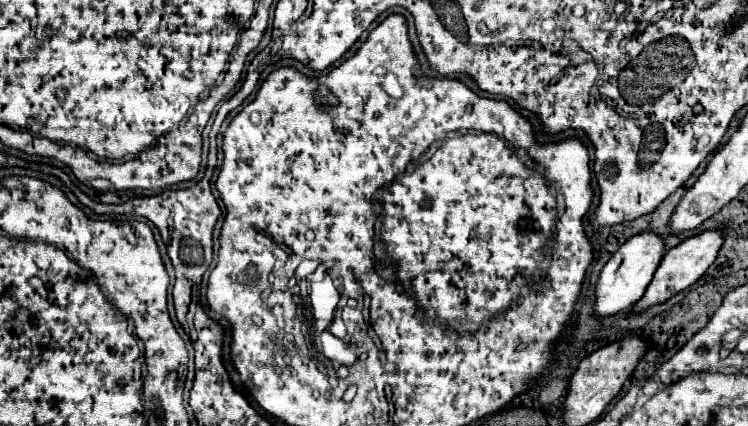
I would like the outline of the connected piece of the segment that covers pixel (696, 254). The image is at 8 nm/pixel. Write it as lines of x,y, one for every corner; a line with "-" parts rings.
710,228
710,230
704,230
700,232
698,236
690,236
686,240
682,240
678,246
670,248
662,260
662,264
658,266
646,294
642,296
642,300
636,304
638,310
642,308
648,308
648,306
654,306
654,304
660,304
660,302
666,302
670,296
674,296
676,292
692,286
706,270
708,266
716,260
720,248
724,244
724,228

